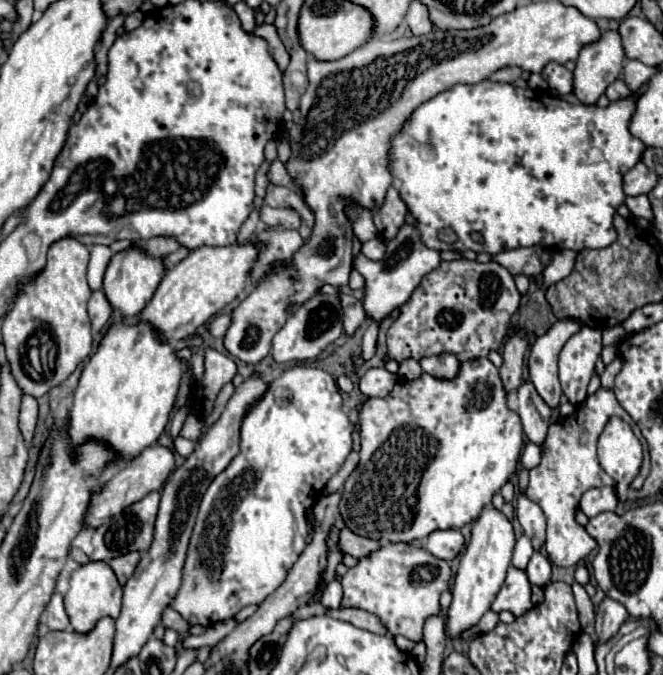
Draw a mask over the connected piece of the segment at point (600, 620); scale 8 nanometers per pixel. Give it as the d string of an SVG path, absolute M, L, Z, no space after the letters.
M604 597L604 601L598 605L596 611L596 635L598 643L608 641L614 637L620 629L620 625L630 617L628 609L620 605L620 601L612 601L612 597Z

